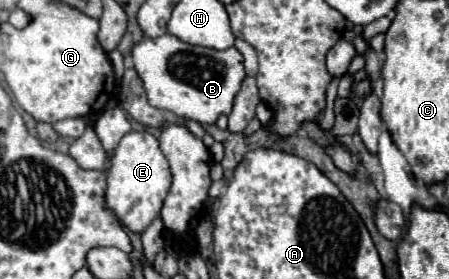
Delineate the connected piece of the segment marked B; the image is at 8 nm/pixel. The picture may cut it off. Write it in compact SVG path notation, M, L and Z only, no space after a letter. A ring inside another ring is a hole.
M171 34L143 38L133 48L133 62L137 74L143 80L151 106L169 110L185 120L195 120L199 124L215 124L221 114L229 116L241 82L245 80L243 56L237 48L213 50L191 46Z

